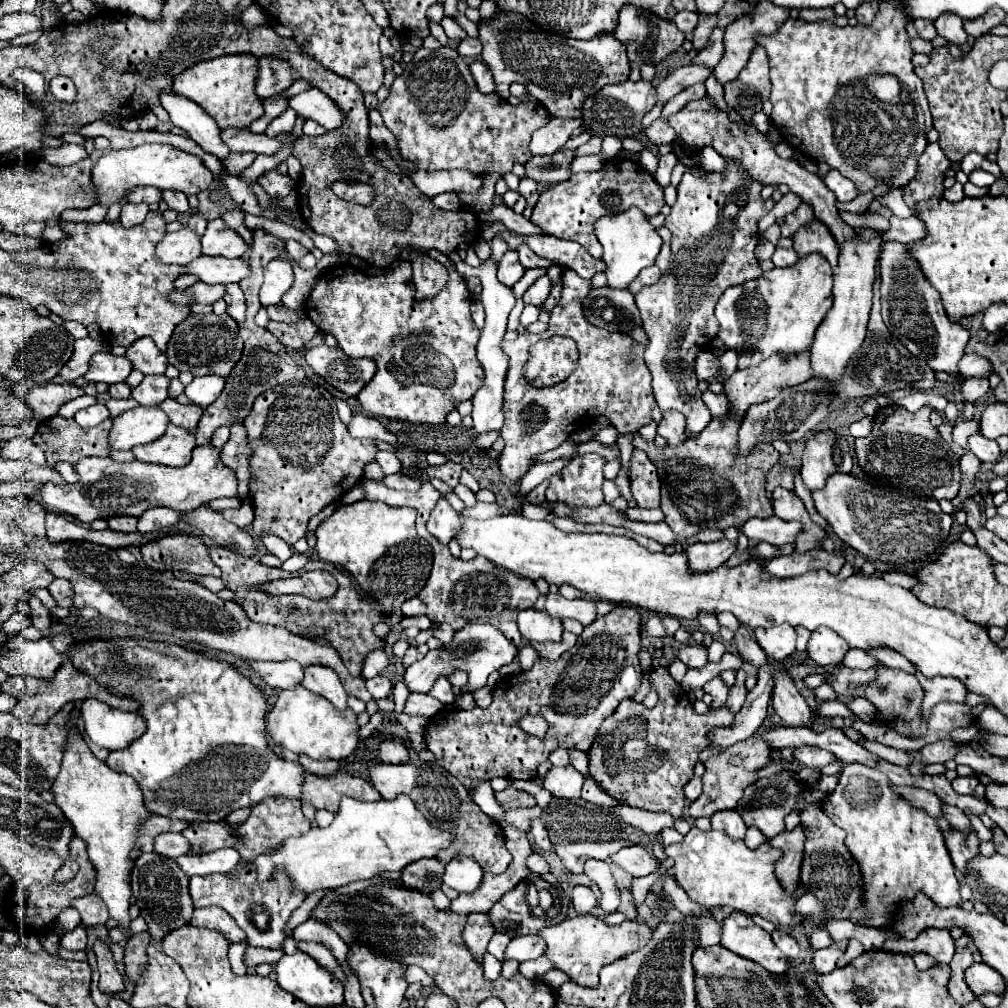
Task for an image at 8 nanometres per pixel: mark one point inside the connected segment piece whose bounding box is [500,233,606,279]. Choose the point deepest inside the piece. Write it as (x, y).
(567, 252)

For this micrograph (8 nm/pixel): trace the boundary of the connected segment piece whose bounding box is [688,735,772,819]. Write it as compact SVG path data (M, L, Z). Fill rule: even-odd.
M752 735L746 741L740 741L732 747L728 747L728 751L724 751L724 755L716 755L710 757L704 765L706 771L702 775L702 783L704 783L704 791L702 795L688 807L690 817L710 817L716 811L726 811L726 809L736 809L736 803L742 799L742 793L748 785L752 785L756 781L756 771L764 769L770 763L770 747L764 741L762 735ZM714 779L722 779L722 783L714 783Z

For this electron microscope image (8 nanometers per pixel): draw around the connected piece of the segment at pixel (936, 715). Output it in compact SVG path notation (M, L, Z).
M940 703L932 709L928 717L928 729L950 733L958 727L966 727L974 723L974 715L980 715L982 709L984 709L984 703L976 707L968 707L966 703Z

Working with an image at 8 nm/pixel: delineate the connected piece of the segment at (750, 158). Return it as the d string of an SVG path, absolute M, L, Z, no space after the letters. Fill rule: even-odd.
M708 97L700 99L700 101L690 101L684 109L680 109L678 113L668 117L670 127L676 131L676 135L690 145L690 151L700 151L704 145L712 145L722 157L728 159L736 159L744 165L744 169L760 183L764 185L782 185L786 183L790 187L790 191L798 193L802 197L802 201L810 203L814 207L814 215L824 221L828 225L828 229L832 231L832 235L836 237L838 243L852 239L854 237L854 229L850 225L846 225L840 215L838 209L834 205L836 197L834 193L822 183L822 177L818 177L816 173L806 171L802 165L798 165L792 159L780 159L774 151L774 145L766 139L766 135L762 135L760 131L756 131L752 127L752 123L746 123L746 131L742 131L736 123L732 123L728 119L728 115L720 109L716 109Z

